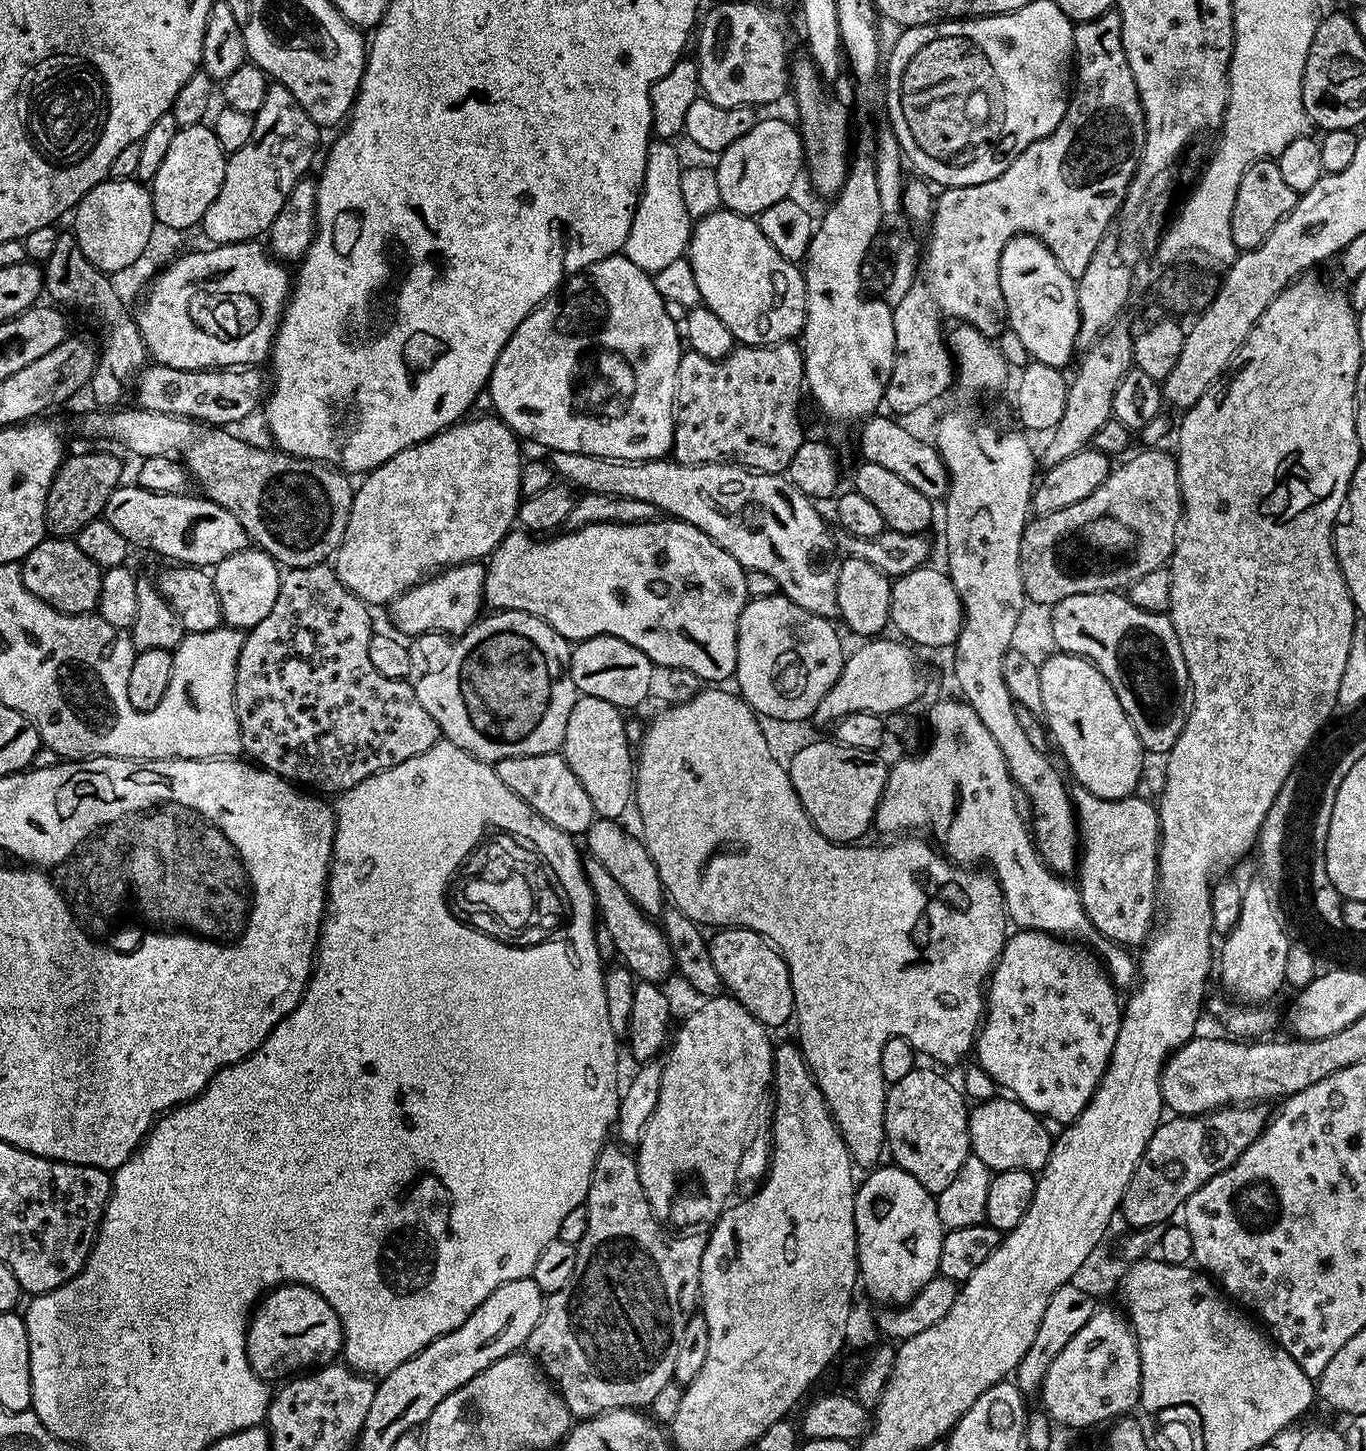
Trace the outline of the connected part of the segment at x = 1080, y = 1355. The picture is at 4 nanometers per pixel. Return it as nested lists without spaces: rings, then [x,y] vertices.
[[[1108,1308],[1102,1309],[1101,1312],[1100,1309],[1093,1311],[1086,1326],[1082,1326],[1082,1330],[1078,1330],[1074,1338],[1070,1338],[1070,1342],[1062,1346],[1062,1354],[1058,1354],[1054,1362],[1050,1362],[1048,1372],[1044,1376],[1042,1408],[1057,1425],[1083,1430],[1091,1424],[1100,1424],[1103,1420],[1115,1421],[1131,1413],[1128,1411],[1139,1405],[1142,1366],[1136,1345],[1136,1335],[1132,1333],[1131,1323],[1119,1311],[1117,1312],[1111,1312]]]

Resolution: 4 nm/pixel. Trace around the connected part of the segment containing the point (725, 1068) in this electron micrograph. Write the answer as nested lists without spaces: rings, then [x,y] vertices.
[[[719,994],[705,999],[701,1008],[696,1008],[680,1024],[680,1029],[675,1029],[674,1039],[666,1052],[664,1069],[662,1070],[662,1095],[658,1097],[658,1106],[654,1106],[654,1115],[650,1117],[650,1126],[646,1126],[646,1134],[642,1134],[642,1142],[635,1153],[638,1174],[642,1182],[642,1190],[652,1207],[652,1213],[657,1220],[676,1230],[692,1230],[697,1226],[711,1225],[725,1208],[729,1207],[728,1195],[736,1184],[736,1175],[740,1172],[740,1159],[744,1156],[744,1139],[748,1136],[748,1127],[752,1124],[752,1115],[764,1096],[764,1087],[767,1089],[772,1082],[772,1053],[774,1051],[773,1041],[768,1041],[769,1029],[765,1028],[759,1020],[746,1010],[731,995]]]

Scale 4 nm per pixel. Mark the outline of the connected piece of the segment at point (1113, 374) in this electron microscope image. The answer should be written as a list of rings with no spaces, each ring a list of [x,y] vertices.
[[[1109,330],[1087,349],[1079,357],[1080,369],[1076,377],[1071,377],[1066,394],[1066,408],[1063,411],[1061,421],[1050,432],[1052,441],[1042,452],[1042,464],[1045,469],[1058,466],[1058,462],[1066,462],[1074,454],[1083,452],[1085,447],[1091,445],[1094,434],[1098,434],[1100,427],[1110,419],[1112,415],[1112,399],[1118,390],[1118,382],[1133,367],[1132,362],[1132,338],[1133,333],[1116,332]]]

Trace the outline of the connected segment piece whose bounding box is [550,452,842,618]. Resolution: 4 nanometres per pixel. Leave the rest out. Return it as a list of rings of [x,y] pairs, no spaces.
[[[552,452],[552,471],[563,483],[573,489],[593,492],[596,496],[621,496],[624,500],[637,500],[640,504],[653,504],[661,508],[668,518],[685,520],[702,534],[709,536],[726,554],[735,558],[746,570],[762,570],[774,577],[777,589],[789,596],[815,616],[835,617],[838,613],[838,570],[842,559],[836,553],[836,544],[820,517],[815,503],[788,481],[787,475],[757,472],[738,464],[682,464],[672,458],[663,460],[623,460],[591,456],[581,452]]]

